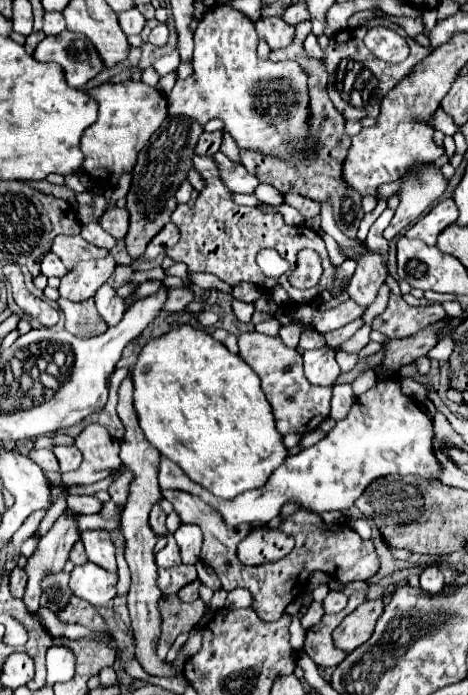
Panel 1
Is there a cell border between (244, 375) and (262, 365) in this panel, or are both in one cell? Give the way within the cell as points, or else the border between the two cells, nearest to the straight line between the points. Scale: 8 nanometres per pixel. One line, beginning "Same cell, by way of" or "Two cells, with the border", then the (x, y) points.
Two cells, with the border (239, 355), (260, 377), (262, 390), (268, 402), (272, 405), (276, 428), (283, 435)

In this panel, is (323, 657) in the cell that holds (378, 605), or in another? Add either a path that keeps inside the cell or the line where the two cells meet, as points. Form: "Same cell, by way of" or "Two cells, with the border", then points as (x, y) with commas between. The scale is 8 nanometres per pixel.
Two cells, with the border (347, 653), (334, 646), (332, 632), (348, 614), (357, 610), (367, 600)

